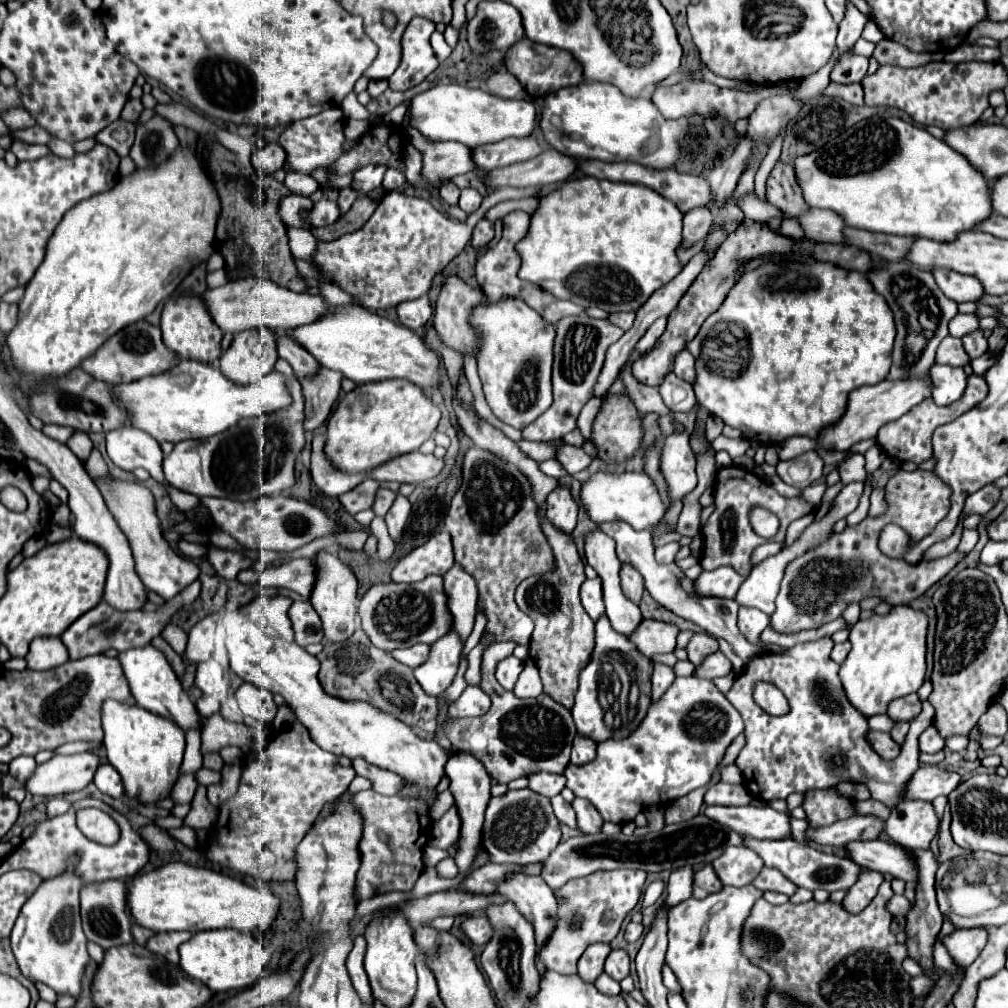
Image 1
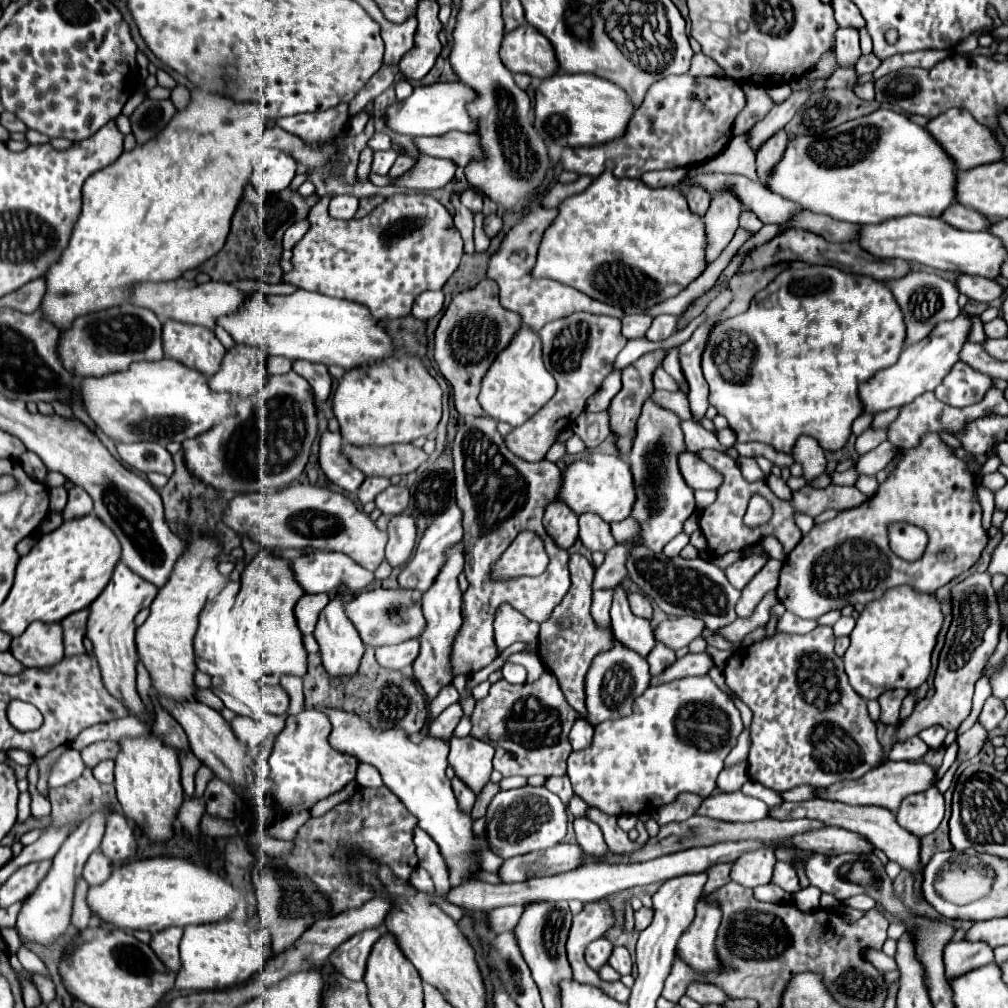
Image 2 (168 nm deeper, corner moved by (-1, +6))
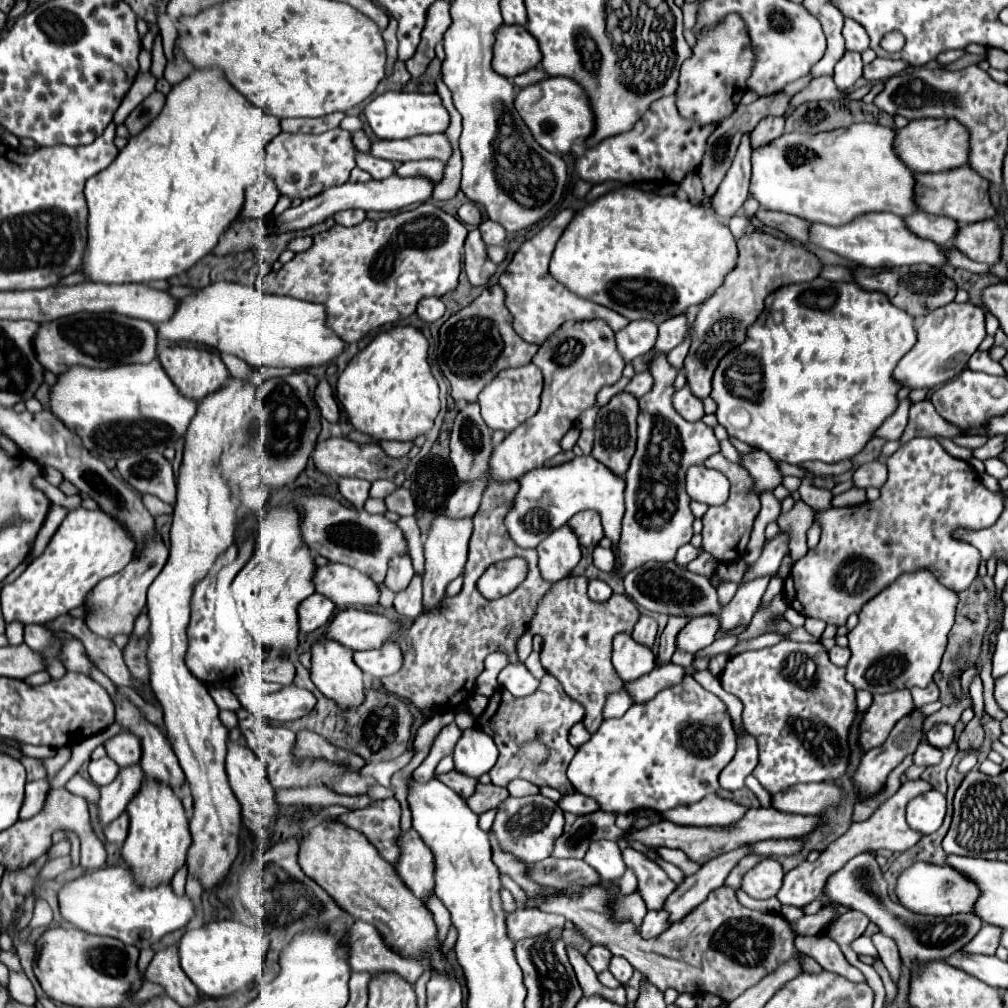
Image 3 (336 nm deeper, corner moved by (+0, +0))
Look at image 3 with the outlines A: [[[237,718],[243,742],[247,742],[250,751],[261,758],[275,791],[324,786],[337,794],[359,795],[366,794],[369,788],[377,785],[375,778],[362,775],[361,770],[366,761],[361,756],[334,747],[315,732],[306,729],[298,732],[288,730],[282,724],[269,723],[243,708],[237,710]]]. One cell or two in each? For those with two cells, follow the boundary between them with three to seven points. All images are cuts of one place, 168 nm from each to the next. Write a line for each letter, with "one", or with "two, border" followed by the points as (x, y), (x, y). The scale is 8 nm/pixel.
A: two, border (296, 732), (294, 752), (298, 757), (311, 756), (343, 761), (352, 768), (360, 770)

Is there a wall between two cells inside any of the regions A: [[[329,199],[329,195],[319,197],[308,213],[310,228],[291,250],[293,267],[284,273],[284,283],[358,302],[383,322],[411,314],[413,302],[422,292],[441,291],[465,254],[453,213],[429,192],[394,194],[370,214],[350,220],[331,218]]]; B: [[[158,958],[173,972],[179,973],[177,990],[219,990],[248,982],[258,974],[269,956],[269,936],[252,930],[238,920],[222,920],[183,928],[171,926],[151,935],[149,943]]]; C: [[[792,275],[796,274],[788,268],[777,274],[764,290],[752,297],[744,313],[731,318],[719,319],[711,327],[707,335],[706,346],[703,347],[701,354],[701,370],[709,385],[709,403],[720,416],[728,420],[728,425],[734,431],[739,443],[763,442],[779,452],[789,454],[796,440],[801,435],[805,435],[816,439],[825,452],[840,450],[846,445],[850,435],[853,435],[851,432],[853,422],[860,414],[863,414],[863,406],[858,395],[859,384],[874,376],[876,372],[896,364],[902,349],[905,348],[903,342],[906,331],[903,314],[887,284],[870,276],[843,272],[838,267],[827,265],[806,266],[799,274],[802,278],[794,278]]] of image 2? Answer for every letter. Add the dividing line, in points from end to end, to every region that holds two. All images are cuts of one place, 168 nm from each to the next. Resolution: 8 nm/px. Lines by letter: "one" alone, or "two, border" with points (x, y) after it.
A: one
B: two, border (183, 929), (178, 945), (179, 972)
C: one

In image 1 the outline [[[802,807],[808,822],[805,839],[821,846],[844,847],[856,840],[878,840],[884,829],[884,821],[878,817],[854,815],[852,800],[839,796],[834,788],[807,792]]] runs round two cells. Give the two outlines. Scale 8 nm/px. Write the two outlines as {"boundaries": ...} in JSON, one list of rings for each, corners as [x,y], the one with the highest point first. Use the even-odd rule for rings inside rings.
{"boundaries":[[[[834,788],[807,792],[802,807],[808,825],[813,827],[829,826],[837,820],[850,818],[855,812],[852,800],[839,796]]],[[[853,815],[829,826],[807,826],[805,839],[821,846],[844,847],[856,840],[878,840],[884,821],[870,815]]]]}

